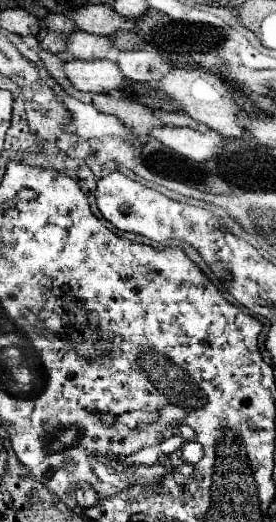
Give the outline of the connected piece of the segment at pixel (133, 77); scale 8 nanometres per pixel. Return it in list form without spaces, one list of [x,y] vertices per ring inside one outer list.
[[[121,51],[115,63],[127,81],[153,83],[171,71],[171,65],[155,51]]]

